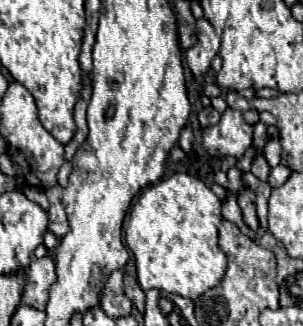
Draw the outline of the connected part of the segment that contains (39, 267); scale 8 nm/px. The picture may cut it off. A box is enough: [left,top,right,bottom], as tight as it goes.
[22,256,56,310]

